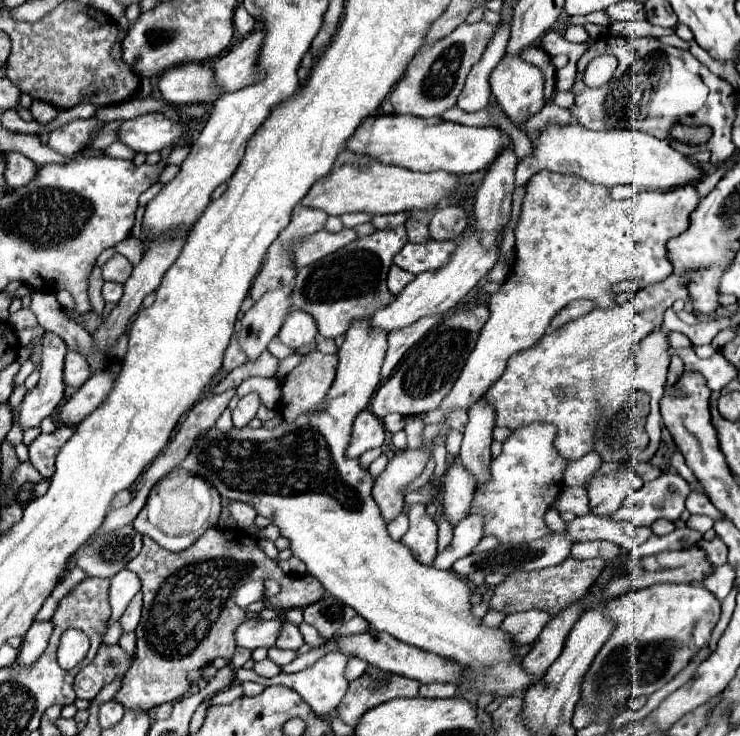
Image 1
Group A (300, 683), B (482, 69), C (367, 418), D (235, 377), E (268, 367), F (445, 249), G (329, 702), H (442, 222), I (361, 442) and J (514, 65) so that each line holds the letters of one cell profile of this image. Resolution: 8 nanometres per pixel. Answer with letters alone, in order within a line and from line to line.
A G
B
C I
D E
F
H
J

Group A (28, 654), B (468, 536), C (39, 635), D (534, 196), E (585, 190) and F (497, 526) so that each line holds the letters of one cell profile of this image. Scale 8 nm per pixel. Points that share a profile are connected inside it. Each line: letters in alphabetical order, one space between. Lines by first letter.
A C
B
D E
F

